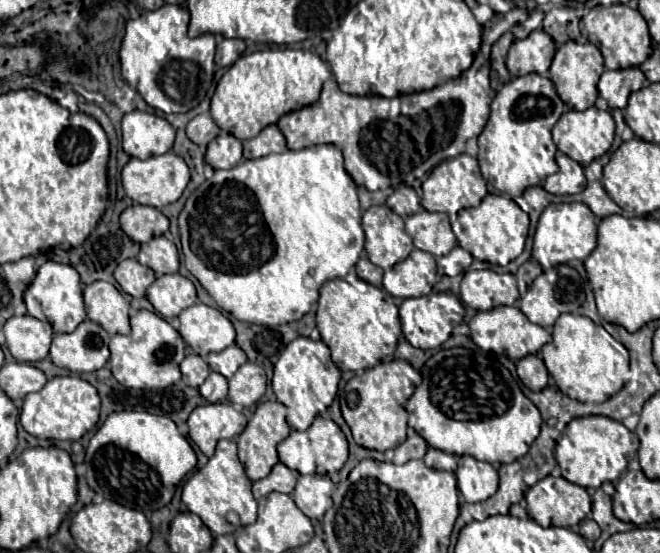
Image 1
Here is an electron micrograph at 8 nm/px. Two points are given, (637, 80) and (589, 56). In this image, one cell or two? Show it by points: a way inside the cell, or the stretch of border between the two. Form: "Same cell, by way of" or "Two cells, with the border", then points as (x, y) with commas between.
Two cells, with the border (598, 96), (597, 84), (599, 83), (601, 74), (603, 74), (603, 72), (606, 69)

